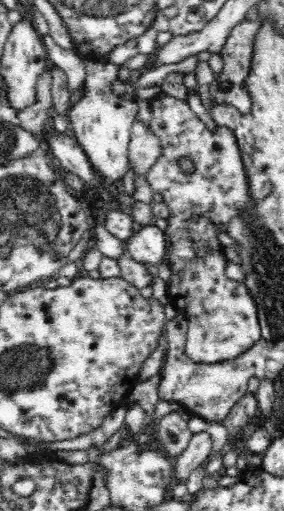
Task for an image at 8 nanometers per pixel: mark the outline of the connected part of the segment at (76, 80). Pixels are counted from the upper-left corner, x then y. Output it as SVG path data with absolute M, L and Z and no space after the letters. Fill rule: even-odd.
M49 34L40 35L40 41L47 50L48 59L65 71L68 99L74 97L76 89L81 86L87 75L86 61L80 58L73 48L66 50L64 47L60 47Z

